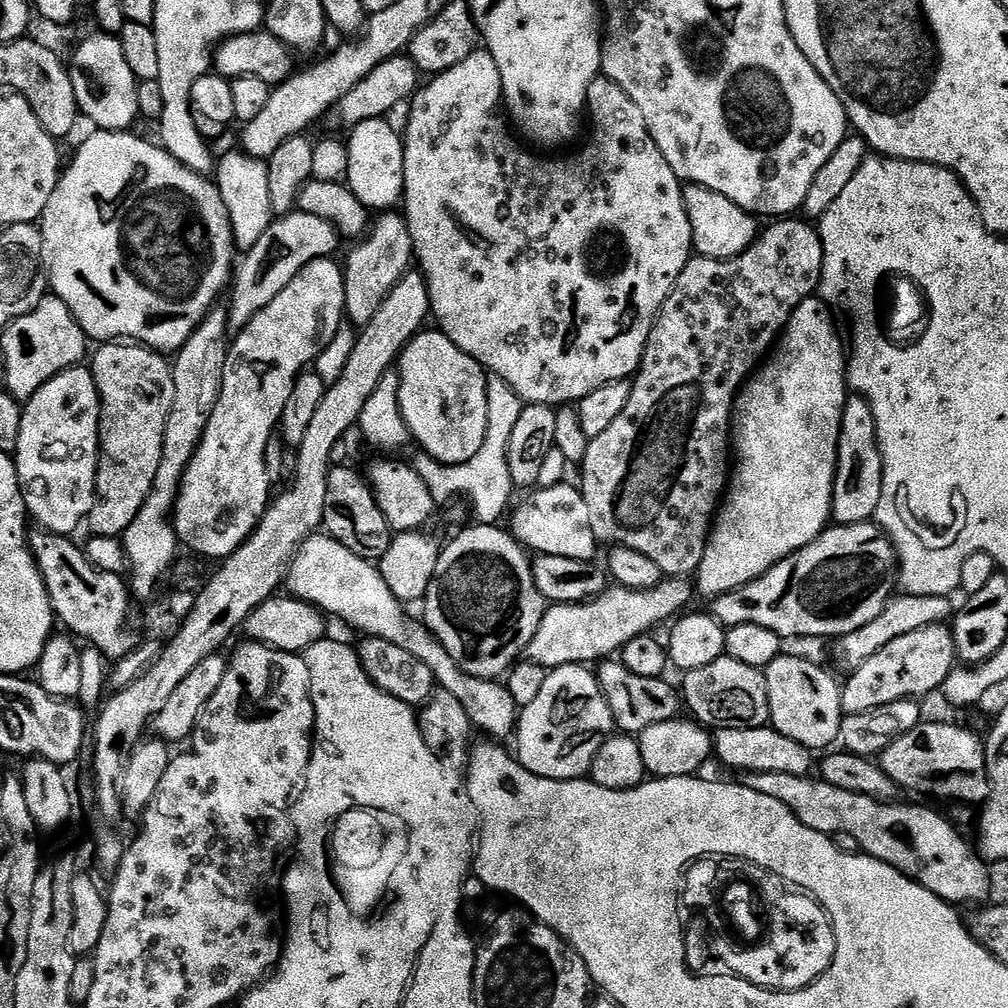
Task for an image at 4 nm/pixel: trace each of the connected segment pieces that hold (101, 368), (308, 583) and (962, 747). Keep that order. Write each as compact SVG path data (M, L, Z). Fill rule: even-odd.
M104 342L99 345L100 348L96 352L96 357L90 363L90 371L96 389L100 395L100 458L96 461L96 501L90 510L86 524L92 527L91 535L95 536L113 536L123 537L124 531L130 526L130 522L134 522L134 518L138 514L138 510L142 510L142 502L146 502L146 498L150 494L150 486L154 486L154 474L158 474L158 466L162 462L162 438L166 430L166 422L170 414L170 406L174 406L174 378L172 377L172 364L169 363L161 353L154 352L150 348L144 347L143 344L135 342Z
M316 532L296 552L284 584L297 600L313 604L329 617L345 620L350 627L364 632L360 634L365 637L381 636L386 642L394 642L394 646L402 646L402 650L414 654L418 662L430 666L430 674L437 685L462 702L477 733L485 732L488 735L485 737L496 742L504 742L507 736L509 739L515 733L518 709L507 686L494 680L474 678L462 671L454 658L446 654L442 642L438 642L428 625L404 613L405 605L390 590L375 563L347 550L331 536Z
M921 722L908 733L902 733L879 753L880 769L894 778L897 789L921 792L924 796L937 796L940 800L960 800L964 806L980 806L988 798L988 767L984 757L985 741L980 740L968 728L956 724L927 724Z

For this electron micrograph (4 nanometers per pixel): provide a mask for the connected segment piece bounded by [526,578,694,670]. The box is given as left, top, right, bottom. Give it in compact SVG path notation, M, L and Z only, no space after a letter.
M664 578L658 586L650 590L630 590L619 586L609 586L605 588L601 596L597 596L586 604L552 604L545 611L542 622L538 626L538 634L534 634L530 642L526 653L527 659L551 670L567 664L588 666L593 663L591 660L600 662L605 658L615 657L620 649L626 646L626 642L630 642L630 638L651 633L656 630L652 628L658 627L663 620L671 621L679 617L687 609L684 607L691 602L692 596L694 597L694 584L691 579Z

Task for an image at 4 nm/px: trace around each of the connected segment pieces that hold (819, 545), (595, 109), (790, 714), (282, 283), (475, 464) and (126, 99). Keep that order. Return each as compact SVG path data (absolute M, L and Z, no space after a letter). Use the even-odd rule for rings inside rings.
M875 523L836 524L824 529L817 540L802 546L802 550L791 552L769 572L754 582L733 592L727 592L711 601L711 615L723 624L725 629L743 624L766 626L781 638L788 636L833 636L839 638L862 630L866 622L874 622L884 613L884 608L894 595L898 584L898 561L892 541L884 535Z
M477 50L474 54L470 54L470 58L464 59L463 62L458 62L458 66L450 66L450 70L437 72L429 80L432 81L425 88L423 85L417 91L416 95L412 97L410 101L410 107L412 109L408 112L408 129L403 129L402 132L404 137L404 198L402 201L402 212L407 219L408 229L412 235L412 250L415 263L418 265L419 271L423 272L424 281L428 283L430 312L434 320L436 316L437 322L440 323L437 324L439 331L445 332L463 352L469 352L492 376L497 376L506 381L515 390L517 397L525 405L547 404L549 406L568 406L573 402L584 400L586 394L598 390L598 386L606 386L610 382L618 382L619 380L628 380L629 378L635 377L636 373L640 371L640 363L644 357L646 342L650 338L650 330L654 326L656 316L660 313L660 307L666 302L668 295L672 293L672 287L676 285L678 274L682 274L682 270L688 265L688 261L694 252L690 218L684 209L682 182L674 174L674 170L670 170L670 166L666 162L662 150L658 150L654 138L648 133L646 118L642 118L642 110L638 110L638 106L634 106L634 102L628 97L626 90L622 90L622 86L618 86L615 82L607 78L593 80L591 86L588 87L588 102L586 105L587 115L589 117L592 115L592 137L589 138L588 145L581 152L576 152L573 156L566 157L565 160L543 160L542 157L535 156L532 152L527 152L512 137L513 129L506 123L505 117L503 115L501 115L502 117L499 116L499 112L502 112L502 101L504 98L502 74L498 74L498 62L494 62L494 58L486 50Z
M781 654L763 669L766 690L770 698L770 724L777 732L794 738L802 746L813 750L828 750L839 741L840 724L846 715L841 685L824 668L800 656Z
M293 210L273 219L266 234L262 234L262 238L258 238L258 242L254 242L254 246L243 253L242 259L235 269L234 283L230 288L232 308L227 309L229 329L236 334L243 330L256 315L262 310L266 310L266 306L270 306L270 302L274 302L274 298L278 298L278 294L282 294L282 290L286 290L286 286L290 286L290 282L294 282L296 275L310 262L335 257L337 255L336 247L340 243L342 243L342 237L336 231L336 227L314 214Z
M502 432L498 448L488 448L485 440L482 442L482 450L470 458L465 464L444 464L444 472L436 472L436 495L434 499L437 505L444 506L459 496L465 496L472 507L472 520L477 524L499 525L500 519L509 511L513 503L512 479L510 478L510 462L508 461L508 447L510 446L510 434Z
M95 35L86 37L70 59L74 98L83 119L96 124L92 126L106 132L123 132L133 127L140 112L138 81L126 62L126 54L122 54L119 39L115 35Z

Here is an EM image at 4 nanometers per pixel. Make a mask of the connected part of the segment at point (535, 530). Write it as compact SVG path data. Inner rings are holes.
M575 483L555 484L525 496L528 497L520 505L515 505L516 513L514 508L510 525L512 535L525 549L542 556L574 558L589 562L597 559L598 541L594 538L594 530L590 526L590 510L586 510L584 495Z

